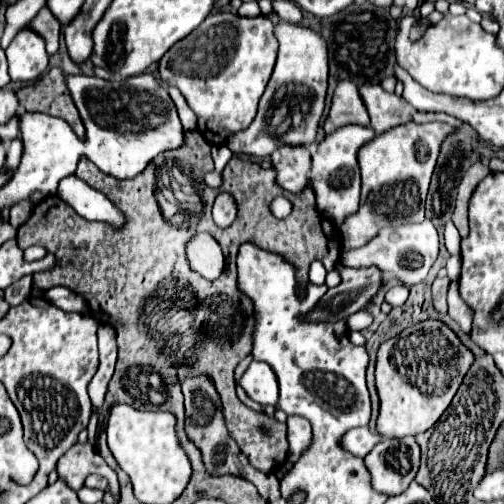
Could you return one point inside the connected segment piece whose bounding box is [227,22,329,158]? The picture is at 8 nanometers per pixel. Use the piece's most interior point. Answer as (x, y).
(289, 112)

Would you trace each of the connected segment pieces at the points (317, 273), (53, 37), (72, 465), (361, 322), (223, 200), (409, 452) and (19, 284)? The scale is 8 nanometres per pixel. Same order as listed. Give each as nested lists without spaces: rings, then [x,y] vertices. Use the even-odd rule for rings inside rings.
[[[321,262],[311,264],[311,270],[309,270],[309,280],[311,280],[313,284],[323,284],[323,282],[325,282],[325,274],[327,274],[327,270],[325,270],[325,266],[323,266]]]
[[[45,6],[39,10],[39,14],[31,20],[29,28],[37,30],[39,36],[45,38],[47,42],[47,52],[49,54],[55,54],[59,50],[59,32],[61,32],[61,24],[59,20],[55,18],[55,14]]]
[[[75,444],[69,448],[57,462],[57,474],[59,480],[63,480],[69,488],[79,490],[83,486],[83,480],[87,474],[101,474],[109,480],[109,492],[115,502],[119,502],[119,484],[117,474],[105,464],[105,460],[99,456],[95,444]]]
[[[361,310],[361,312],[353,314],[353,316],[347,320],[347,326],[349,326],[349,330],[359,330],[359,332],[361,332],[361,330],[369,328],[371,322],[373,322],[373,316],[371,316],[367,310]]]
[[[221,192],[215,198],[215,204],[213,204],[213,220],[215,220],[215,224],[225,228],[235,220],[235,216],[237,216],[237,204],[235,204],[233,196]]]
[[[413,436],[401,440],[381,440],[365,456],[371,486],[387,496],[401,494],[417,474],[419,456],[421,452]]]
[[[25,276],[25,278],[13,282],[13,284],[5,290],[5,298],[3,298],[3,300],[5,300],[9,306],[15,306],[15,304],[21,304],[21,302],[29,296],[29,292],[31,292],[31,276]]]

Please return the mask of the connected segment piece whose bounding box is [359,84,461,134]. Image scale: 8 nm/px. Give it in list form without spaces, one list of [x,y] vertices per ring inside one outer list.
[[[379,84],[361,86],[359,92],[361,92],[361,98],[365,100],[367,112],[371,116],[371,128],[377,134],[383,134],[383,132],[387,132],[395,126],[407,124],[407,122],[433,122],[433,120],[439,120],[439,122],[445,122],[445,124],[451,124],[451,126],[461,124],[449,114],[417,112],[411,104],[405,102],[403,96],[389,94]]]

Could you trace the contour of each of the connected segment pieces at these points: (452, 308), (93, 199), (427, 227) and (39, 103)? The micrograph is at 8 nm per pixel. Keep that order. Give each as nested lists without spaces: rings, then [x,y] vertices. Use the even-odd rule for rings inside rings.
[[[459,267],[457,274],[449,274],[449,272],[447,272],[451,283],[449,284],[449,294],[447,294],[449,316],[459,324],[459,328],[461,328],[463,332],[471,332],[471,310],[469,310],[469,306],[461,300],[459,290],[457,290],[457,281],[459,282],[460,273],[461,267]]]
[[[67,176],[65,180],[61,180],[57,196],[65,200],[85,220],[109,222],[115,228],[121,228],[121,224],[125,224],[125,216],[117,212],[117,208],[108,197],[91,186],[87,186],[77,176]]]
[[[425,220],[421,224],[405,224],[399,228],[385,226],[381,232],[363,248],[357,250],[347,250],[341,254],[341,262],[351,268],[363,268],[363,266],[377,266],[381,272],[387,272],[391,276],[397,276],[403,284],[413,286],[425,280],[429,268],[433,266],[435,258],[439,252],[439,240],[437,240],[437,230],[431,220]]]
[[[53,68],[35,82],[15,90],[15,94],[21,108],[63,118],[73,130],[83,130],[83,122],[69,96],[69,90],[65,88],[65,76],[59,68]]]

